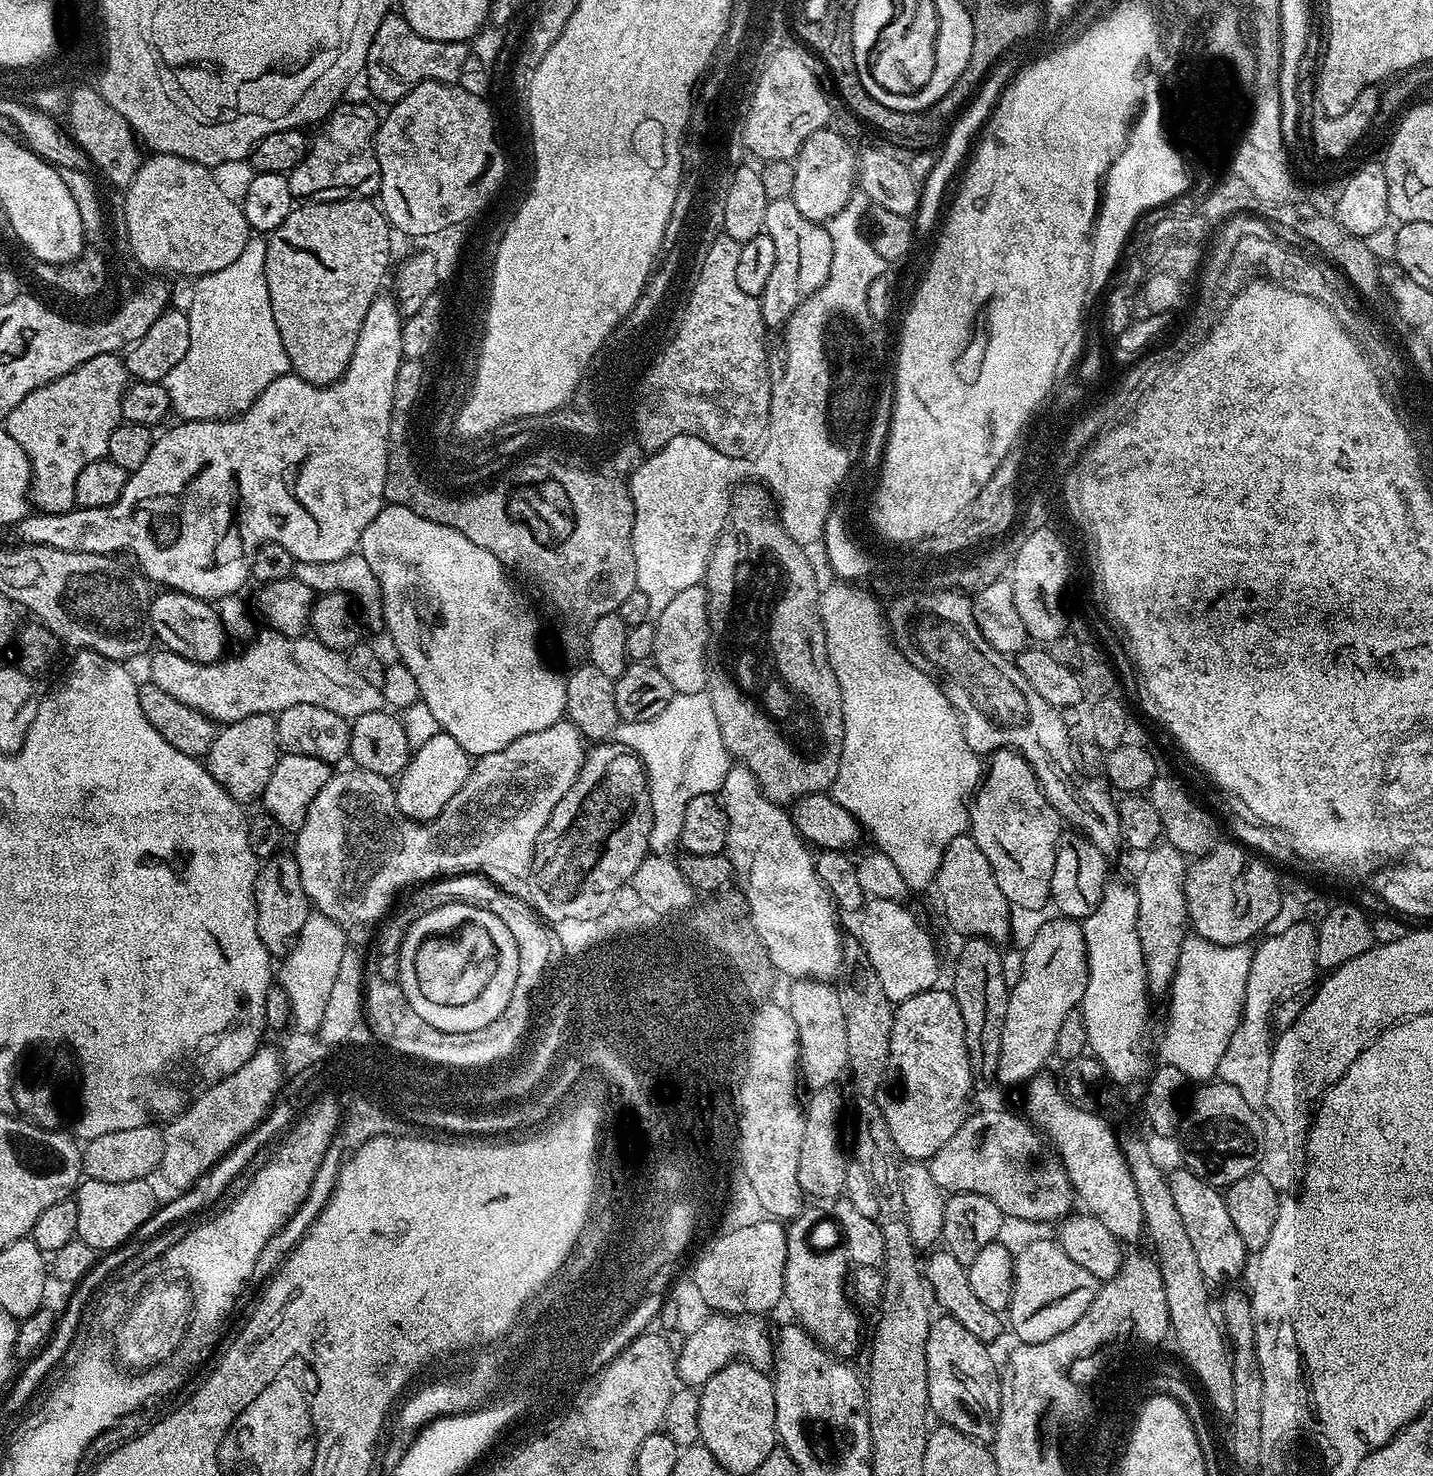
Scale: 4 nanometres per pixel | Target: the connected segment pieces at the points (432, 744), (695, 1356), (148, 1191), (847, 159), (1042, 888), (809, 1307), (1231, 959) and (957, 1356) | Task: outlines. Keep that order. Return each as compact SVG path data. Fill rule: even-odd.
M439 732L430 738L421 748L415 749L411 755L407 767L400 773L395 781L396 805L402 810L404 816L412 820L427 822L433 820L444 809L446 802L462 790L470 771L470 757L450 734Z
M713 1313L693 1331L687 1333L684 1348L677 1355L677 1377L689 1387L700 1388L719 1369L739 1358L759 1368L767 1367L774 1358L770 1336L764 1334L762 1320L753 1317L734 1317L725 1313Z
M87 1178L76 1185L74 1199L78 1206L79 1240L86 1246L105 1254L116 1248L123 1248L135 1237L139 1227L155 1215L158 1209L156 1192L148 1185L147 1179L134 1182L98 1182Z
M831 127L819 128L798 150L794 161L794 186L791 200L808 220L827 222L854 195L858 188L858 152L848 145L844 136L831 132Z
M1000 748L991 753L989 760L992 761L989 764L987 761L986 771L970 800L970 834L974 842L982 846L982 854L986 854L986 862L990 862L994 878L998 878L998 890L1006 894L1009 905L1016 910L1025 908L1028 912L1036 912L1052 898L1054 858L1056 847L1060 845L1062 821L1054 806L1050 806L1024 755L1013 748Z
M808 1206L787 1225L783 1303L788 1304L789 1310L796 1315L793 1316L795 1323L805 1328L823 1348L841 1358L852 1358L848 1356L854 1355L860 1344L860 1316L850 1299L850 1261L843 1247L836 1246L829 1252L815 1252L808 1245L808 1231L819 1220L819 1210Z
M1195 934L1182 942L1178 970L1167 1001L1168 1025L1160 1040L1160 1056L1189 1081L1207 1082L1216 1076L1222 1054L1226 1054L1230 1038L1244 1015L1246 978L1250 978L1252 954L1248 944L1222 946Z
M940 1314L929 1326L926 1338L926 1370L928 1371L928 1407L941 1425L948 1425L981 1442L996 1429L999 1418L1000 1372L992 1361L989 1345L983 1344L962 1322Z

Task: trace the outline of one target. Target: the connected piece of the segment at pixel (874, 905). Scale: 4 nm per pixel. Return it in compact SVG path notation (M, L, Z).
M869 899L859 917L860 945L870 958L870 966L874 966L874 974L878 974L878 982L882 982L886 998L893 1002L914 998L914 994L922 994L941 983L936 944L906 904L899 900Z

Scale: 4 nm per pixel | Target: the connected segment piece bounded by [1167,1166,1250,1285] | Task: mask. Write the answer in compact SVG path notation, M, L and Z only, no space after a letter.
M1177 1166L1173 1172L1169 1171L1167 1177L1170 1195L1174 1197L1178 1215L1186 1226L1186 1235L1194 1245L1194 1254L1198 1257L1198 1266L1202 1269L1205 1280L1216 1285L1242 1275L1244 1263L1250 1260L1250 1253L1238 1235L1234 1221L1230 1219L1230 1210L1226 1210L1224 1192L1202 1182L1202 1178L1183 1166Z

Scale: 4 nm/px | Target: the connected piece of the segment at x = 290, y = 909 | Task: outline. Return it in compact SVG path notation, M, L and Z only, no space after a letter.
M275 854L263 861L256 877L256 921L258 922L258 938L262 938L262 946L266 946L268 955L283 958L296 945L302 926L306 926L306 918L310 914L310 905L306 890L302 890L302 874L298 874L298 862L295 855Z

